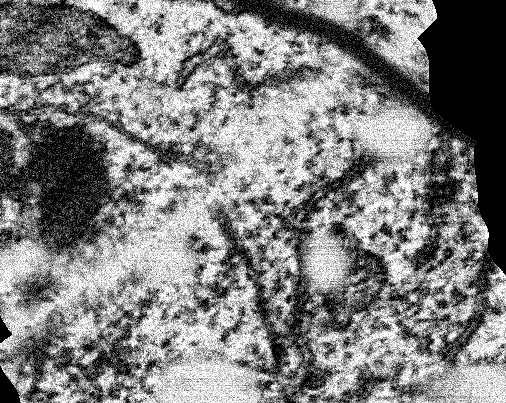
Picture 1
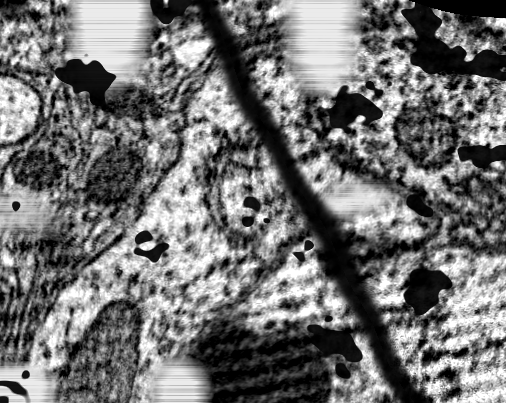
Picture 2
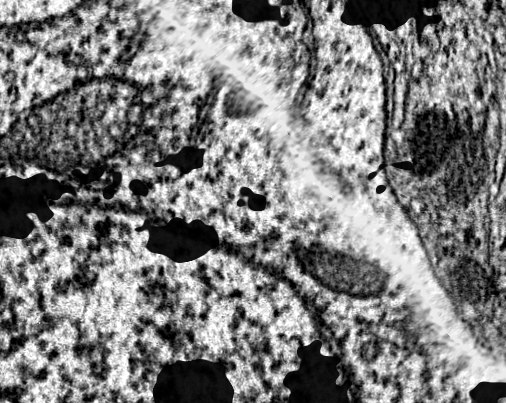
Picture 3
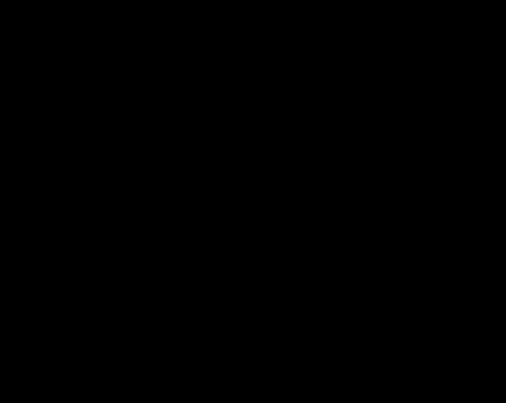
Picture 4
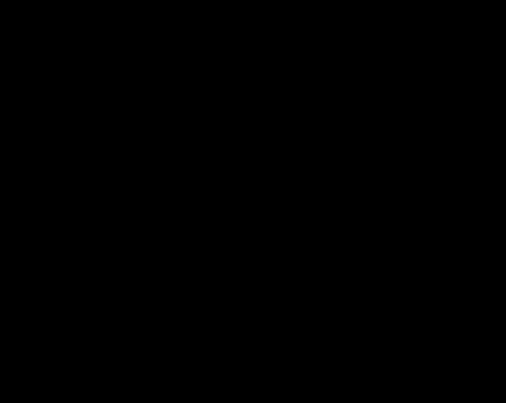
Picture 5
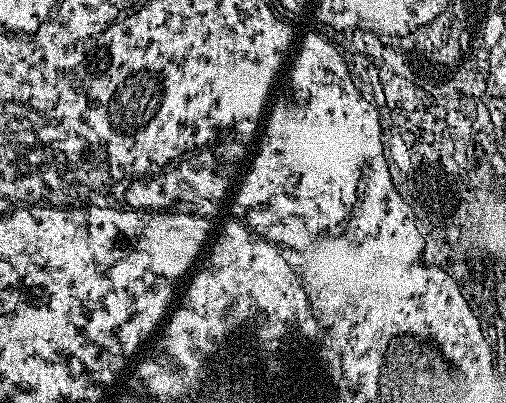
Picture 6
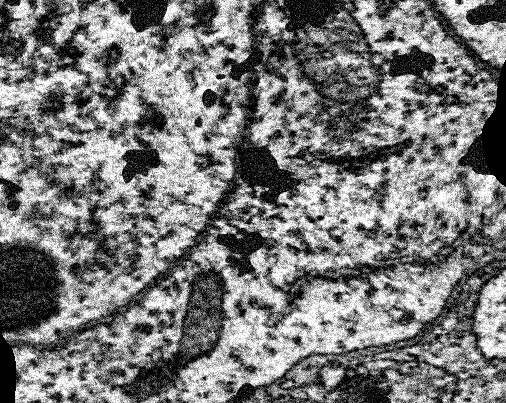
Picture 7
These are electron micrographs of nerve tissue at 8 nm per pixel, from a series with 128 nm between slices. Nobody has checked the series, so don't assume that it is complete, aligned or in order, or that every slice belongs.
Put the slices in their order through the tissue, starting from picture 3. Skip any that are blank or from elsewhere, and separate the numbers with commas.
3, 7, 1, 2, 6

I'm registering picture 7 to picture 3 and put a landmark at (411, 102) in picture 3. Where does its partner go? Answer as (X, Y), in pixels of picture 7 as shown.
(381, 366)

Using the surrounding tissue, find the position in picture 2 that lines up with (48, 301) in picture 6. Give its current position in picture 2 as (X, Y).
(466, 355)

